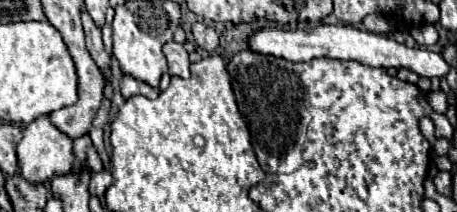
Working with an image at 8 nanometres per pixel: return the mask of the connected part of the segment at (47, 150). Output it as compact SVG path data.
M42 115L34 119L26 129L22 131L22 141L18 143L18 163L20 163L20 175L28 179L30 183L46 183L56 175L56 171L70 171L74 163L74 153L72 153L72 139L56 129L50 121L48 115Z

